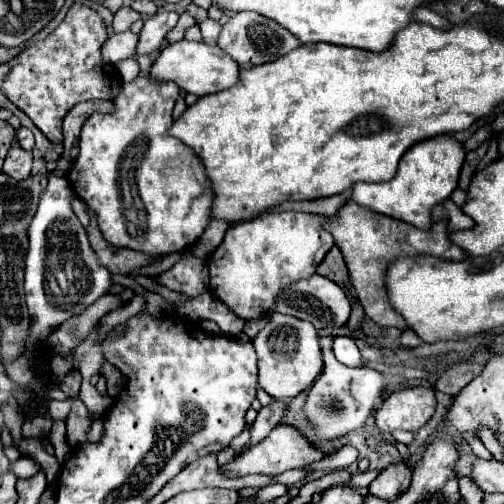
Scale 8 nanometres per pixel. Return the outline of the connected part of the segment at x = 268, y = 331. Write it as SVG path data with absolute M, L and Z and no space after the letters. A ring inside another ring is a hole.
M270 314L268 324L254 338L254 348L258 354L258 386L264 388L276 400L292 400L302 390L312 386L316 376L322 372L322 348L318 330L304 320L288 314Z

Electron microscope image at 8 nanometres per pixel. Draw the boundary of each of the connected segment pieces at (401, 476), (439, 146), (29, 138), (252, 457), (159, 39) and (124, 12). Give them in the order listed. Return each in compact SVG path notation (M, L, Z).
M398 462L388 466L370 486L370 494L380 498L380 500L394 500L400 494L404 494L410 488L412 482L412 470L410 466Z
M452 136L432 138L430 142L418 142L412 146L398 166L398 172L392 180L384 184L358 182L352 188L352 200L362 208L378 212L382 216L390 216L402 222L408 222L420 230L430 230L432 226L432 208L450 198L450 194L458 188L458 174L464 162L464 148Z
M18 128L16 130L16 138L18 138L18 144L24 148L24 150L34 150L34 134L28 130L28 128Z
M280 424L262 442L254 444L252 448L248 448L242 454L238 454L232 462L220 466L220 474L228 476L228 478L230 476L246 476L246 474L282 474L290 468L302 468L320 458L324 458L324 454L320 450L316 450L298 430Z
M158 12L144 22L138 42L138 54L152 54L164 42L166 34L176 26L178 14L176 12Z
M120 8L116 14L114 14L114 24L112 24L112 28L114 28L114 32L126 32L136 20L140 20L142 18L142 14L140 12L136 12L136 10L132 10L132 8Z

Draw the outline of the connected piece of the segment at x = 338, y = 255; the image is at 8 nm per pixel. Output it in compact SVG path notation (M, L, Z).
M334 246L328 256L324 258L324 262L318 266L318 274L320 276L326 276L330 280L334 280L344 292L346 296L356 304L358 298L356 298L356 292L354 292L354 286L350 282L350 276L348 276L348 270L346 270L346 262L342 258L342 252Z

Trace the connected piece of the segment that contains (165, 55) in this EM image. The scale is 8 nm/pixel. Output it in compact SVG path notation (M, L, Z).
M190 40L168 44L160 52L160 56L154 60L154 66L150 72L158 80L172 80L182 90L196 94L196 96L208 96L208 94L226 90L240 80L240 66L238 62L234 62L234 58L230 58L218 46L208 46L204 42L190 42Z

